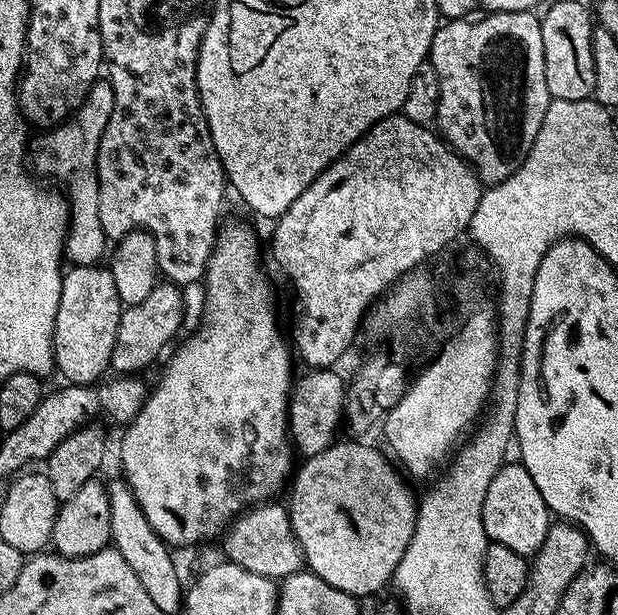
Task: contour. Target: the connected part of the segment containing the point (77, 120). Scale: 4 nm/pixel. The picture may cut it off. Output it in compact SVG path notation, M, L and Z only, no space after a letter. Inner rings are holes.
M100 77L87 99L80 105L77 114L74 117L55 126L43 135L44 139L34 140L33 146L29 151L29 167L32 172L39 175L48 175L51 179L63 183L67 190L67 195L71 198L71 207L69 206L69 230L65 235L65 259L68 264L76 267L90 267L98 264L104 258L105 252L99 248L99 234L101 229L101 217L99 216L99 172L95 169L95 162L99 156L99 146L101 137L105 133L105 125L109 125L109 117L113 117L113 85L106 79Z

